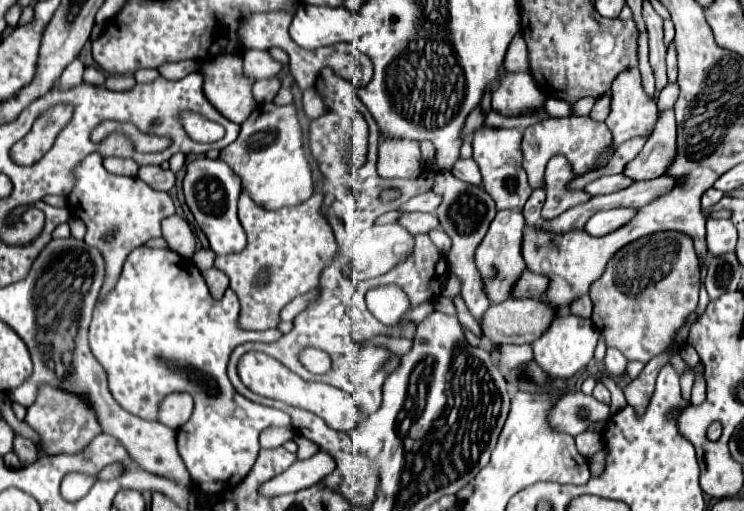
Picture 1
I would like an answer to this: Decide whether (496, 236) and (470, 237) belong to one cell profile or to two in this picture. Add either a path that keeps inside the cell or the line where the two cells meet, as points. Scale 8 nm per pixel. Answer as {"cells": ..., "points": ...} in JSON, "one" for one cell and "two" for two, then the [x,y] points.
{"cells":"two","points":[[492,304],[488,295],[484,292],[483,278],[480,278],[480,271],[475,263],[475,253],[481,241],[485,238],[499,209]]}

